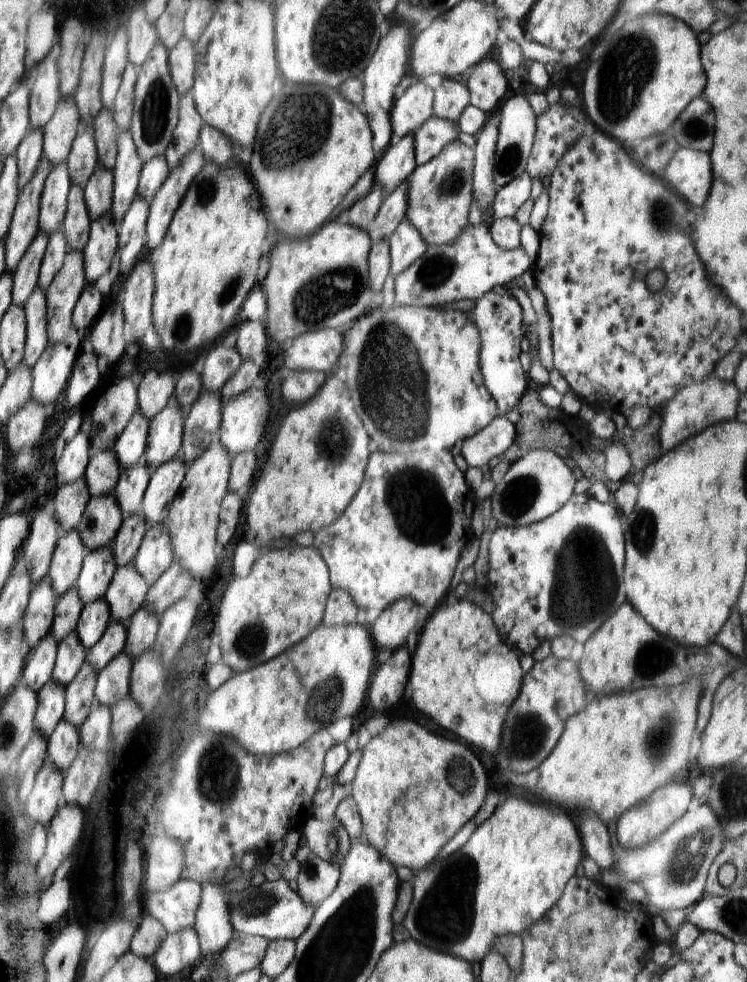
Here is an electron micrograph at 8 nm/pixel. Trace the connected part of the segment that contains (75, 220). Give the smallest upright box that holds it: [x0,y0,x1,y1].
[64,186,93,252]

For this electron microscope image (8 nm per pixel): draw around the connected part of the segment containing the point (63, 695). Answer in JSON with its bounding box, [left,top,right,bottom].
[37,677,67,738]

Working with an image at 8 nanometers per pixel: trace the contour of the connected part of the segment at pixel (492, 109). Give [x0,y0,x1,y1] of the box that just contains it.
[466,56,508,115]

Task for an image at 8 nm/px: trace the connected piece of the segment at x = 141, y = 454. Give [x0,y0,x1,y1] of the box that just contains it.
[115,412,150,469]

